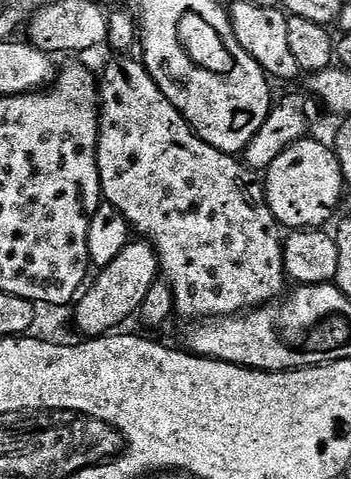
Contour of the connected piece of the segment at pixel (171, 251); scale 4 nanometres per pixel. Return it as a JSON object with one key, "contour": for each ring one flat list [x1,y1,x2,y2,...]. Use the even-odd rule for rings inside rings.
{"contour":[[120,55,112,61,104,69,104,77,99,78,98,81,98,92,100,95,100,142,96,148,96,154,98,155,98,167,100,168,100,192,102,194,103,200,107,204,114,206,118,211,122,211,122,215,126,218,129,225,132,226,133,230,141,238,147,239,152,248,156,250,156,257,160,261,160,272,162,274,163,280,170,283,170,287,174,291,174,299,176,300,176,313,179,316,184,317,196,317,192,319,211,319,214,317,233,317,235,313,242,313,249,309,257,308,258,303,272,303,277,299,283,298,286,293,286,288,284,289,284,281,286,282,286,270,284,267,284,241,282,240,282,226,279,221,277,221,276,216,270,211,268,206,268,195,266,192,266,185,263,180,260,181,255,172,249,169,247,165,244,164,243,160,237,159,233,154,223,153,218,151,214,147,210,147,210,143,206,143,201,137,196,136,196,132,186,123,186,119,181,115,181,113,174,107,174,103,170,103,170,99,166,99,166,95,162,95,162,91,158,87,158,83,154,83,154,79,150,75,148,68,144,66,143,60,136,59,136,61,131,61,133,58,128,55]]}

